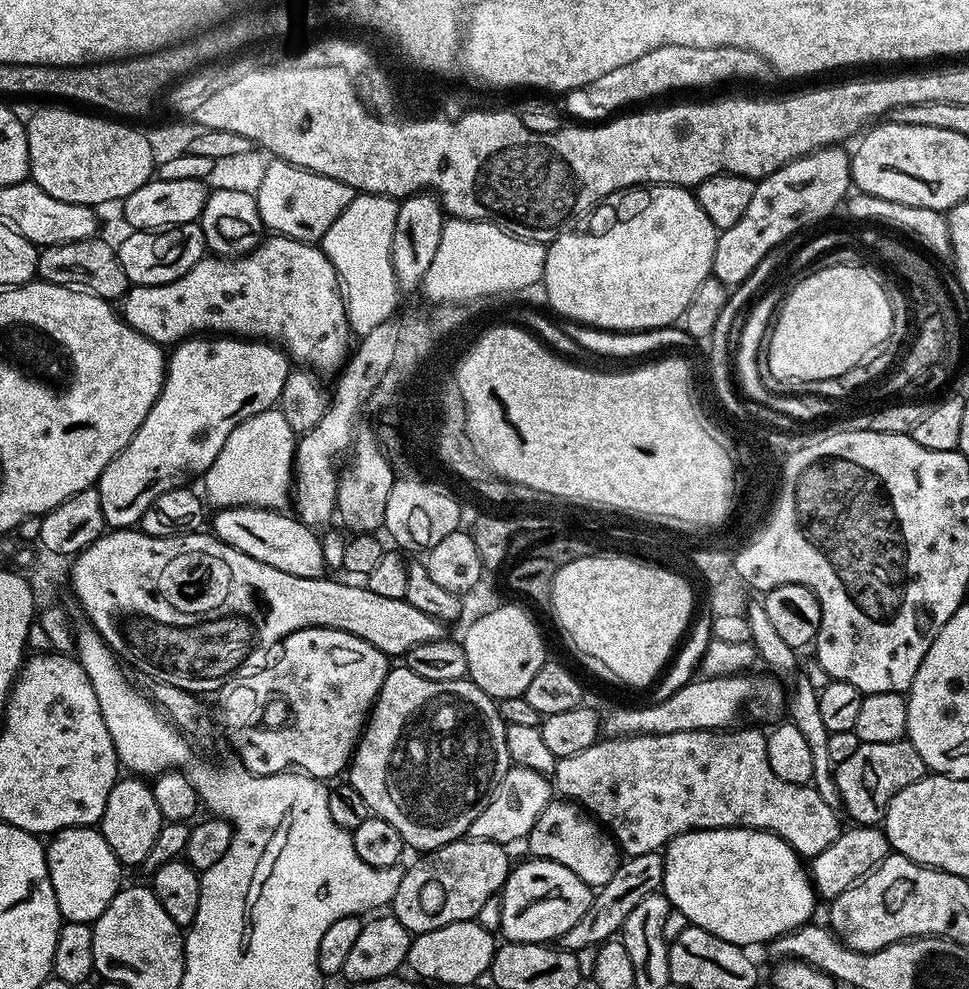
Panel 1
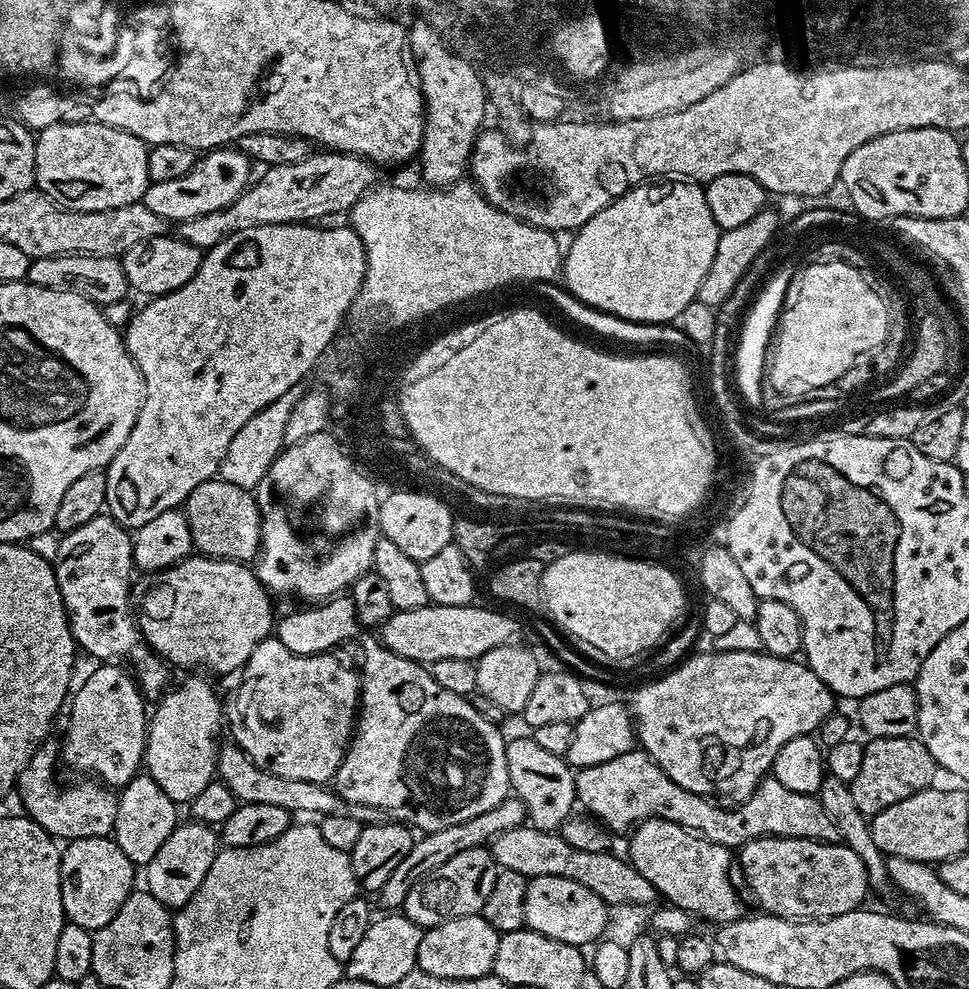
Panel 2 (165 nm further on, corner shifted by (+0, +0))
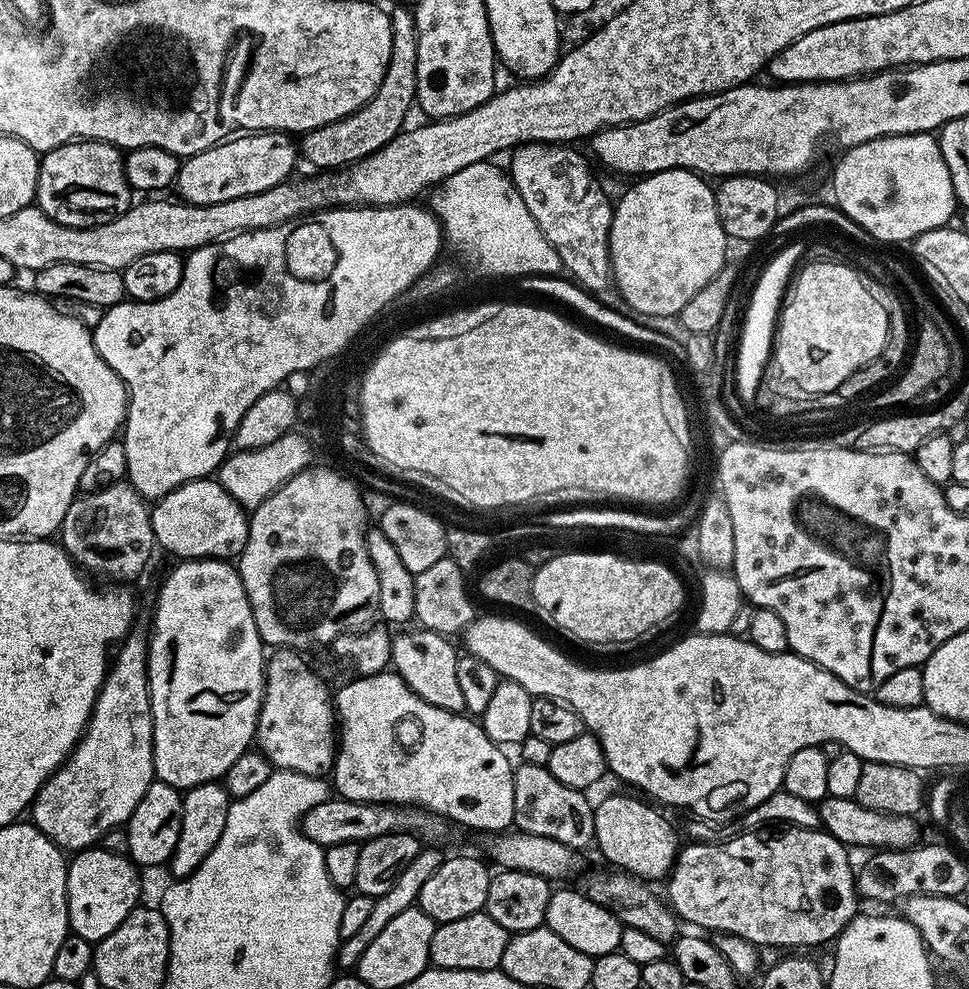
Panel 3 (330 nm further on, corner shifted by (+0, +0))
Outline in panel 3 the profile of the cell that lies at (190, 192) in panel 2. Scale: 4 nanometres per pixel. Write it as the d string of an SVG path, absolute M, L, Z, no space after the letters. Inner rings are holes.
M283 132L240 134L187 157L176 175L174 192L186 204L230 202L230 198L262 194L262 190L285 183L295 173L292 171L296 168L296 160L298 164L298 144L291 135Z

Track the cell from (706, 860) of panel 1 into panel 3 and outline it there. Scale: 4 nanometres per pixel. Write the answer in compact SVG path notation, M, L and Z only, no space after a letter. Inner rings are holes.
M608 796L601 804L597 803L592 814L594 834L596 835L594 844L595 847L600 847L601 854L612 863L609 865L613 869L638 876L645 882L663 881L672 871L672 865L676 863L678 851L676 832L672 829L671 822L660 813L663 811L659 807L653 806L643 799L640 800L635 800L632 796Z

